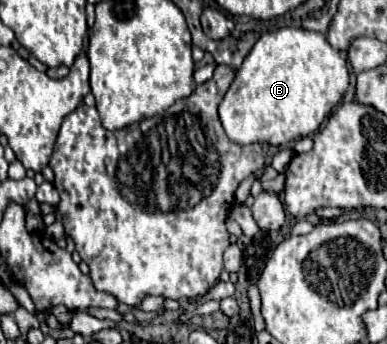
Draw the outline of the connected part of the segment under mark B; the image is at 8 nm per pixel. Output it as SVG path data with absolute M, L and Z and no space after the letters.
M279 28L263 34L245 62L237 70L237 76L219 104L219 118L225 134L237 144L269 142L271 146L289 144L295 138L313 134L329 112L341 102L349 88L349 64L347 58L335 50L323 32L311 32L303 28Z

